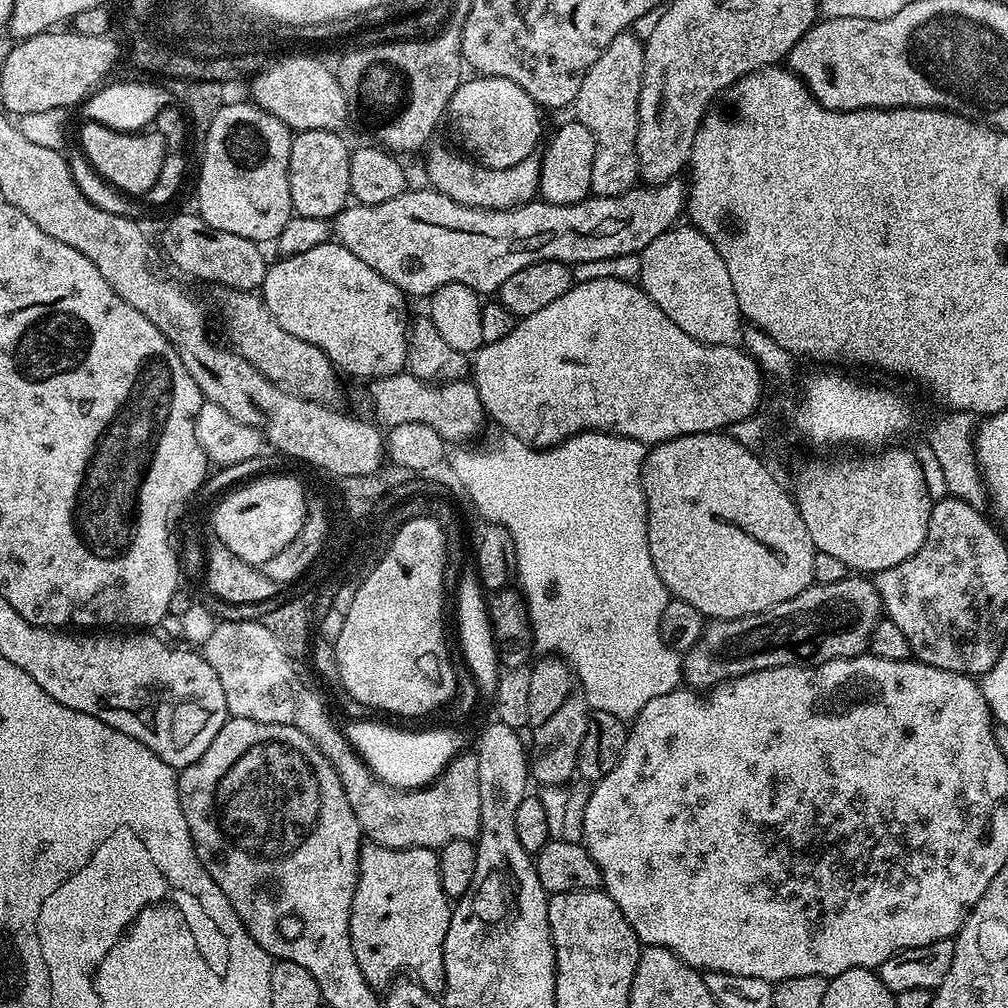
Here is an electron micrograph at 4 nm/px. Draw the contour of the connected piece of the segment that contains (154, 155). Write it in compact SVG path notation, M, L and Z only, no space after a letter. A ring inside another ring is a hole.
M88 122L80 132L79 147L92 168L109 184L133 198L143 197L158 182L164 161L164 139L155 130L120 131Z

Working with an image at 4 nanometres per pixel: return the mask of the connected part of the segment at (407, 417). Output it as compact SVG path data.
M405 370L393 376L382 376L371 381L368 388L368 400L372 403L375 423L385 429L402 426L402 422L422 422L422 426L430 426L452 446L460 446L465 442L472 442L480 432L480 427L486 424L486 413L480 395L476 393L476 385L471 379L450 380L447 382L429 382L414 378L412 373Z

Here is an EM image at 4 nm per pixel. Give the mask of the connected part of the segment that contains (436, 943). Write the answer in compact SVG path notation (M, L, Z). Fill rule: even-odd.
M371 842L365 843L360 850L360 872L356 876L356 889L350 906L350 942L354 946L354 958L358 958L358 970L362 970L362 978L371 988L384 990L389 987L401 975L403 968L409 968L411 975L417 984L420 984L427 992L433 994L443 993L446 985L444 982L444 943L446 942L446 930L452 921L452 908L450 897L442 890L440 881L440 857L433 849L423 847L411 848L387 848Z

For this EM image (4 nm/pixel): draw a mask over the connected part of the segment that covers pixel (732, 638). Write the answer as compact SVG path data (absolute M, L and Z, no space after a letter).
M850 574L842 582L830 582L829 584L812 583L806 590L802 590L802 594L798 594L794 598L790 598L786 602L782 602L778 606L771 608L769 612L759 612L758 614L750 614L742 618L734 618L733 620L714 620L705 623L704 633L698 638L698 642L694 642L694 646L690 646L688 652L683 653L680 662L680 674L683 683L692 690L707 690L723 684L726 680L733 680L739 676L745 676L751 672L761 672L767 668L795 668L797 666L811 666L813 664L821 664L822 662L830 662L831 660L841 660L842 658L850 658L851 656L861 655L867 649L868 640L872 636L874 626L882 619L882 605L880 603L880 595L876 589L875 583L871 579L865 578L860 574Z

